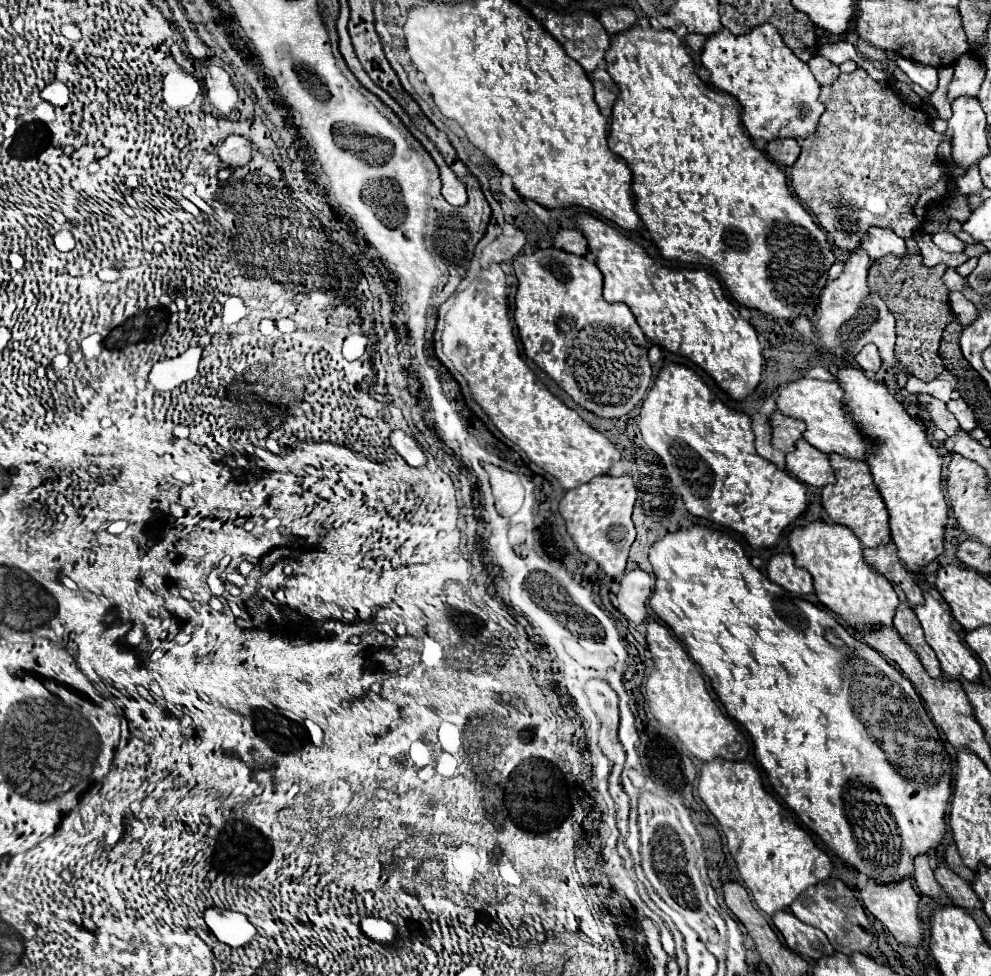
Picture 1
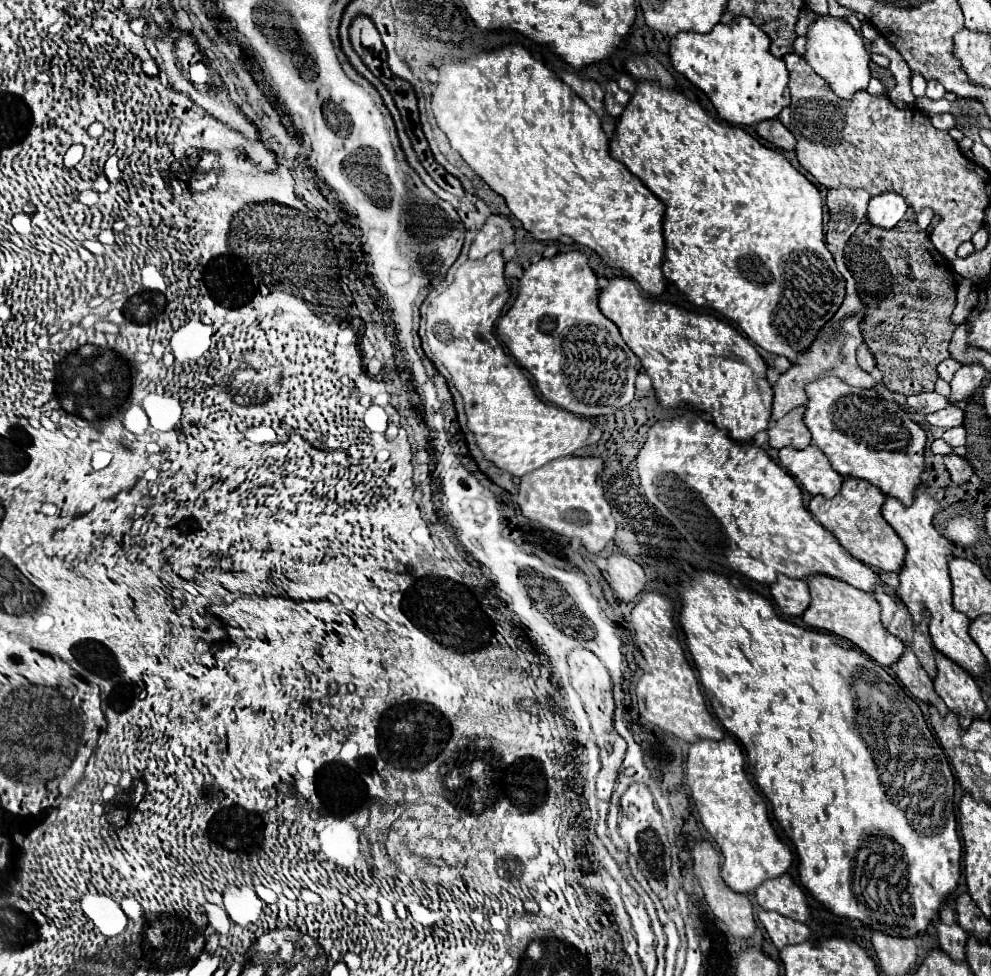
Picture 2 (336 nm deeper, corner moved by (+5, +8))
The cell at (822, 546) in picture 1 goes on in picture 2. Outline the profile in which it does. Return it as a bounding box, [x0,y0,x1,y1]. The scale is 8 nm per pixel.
[803,574,905,666]

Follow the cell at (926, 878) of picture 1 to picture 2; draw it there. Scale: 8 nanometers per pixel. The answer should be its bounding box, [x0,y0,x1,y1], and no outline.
[935,920,967,960]

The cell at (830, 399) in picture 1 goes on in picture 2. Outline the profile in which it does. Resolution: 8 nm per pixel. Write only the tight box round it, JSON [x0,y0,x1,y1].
[805,378,925,506]

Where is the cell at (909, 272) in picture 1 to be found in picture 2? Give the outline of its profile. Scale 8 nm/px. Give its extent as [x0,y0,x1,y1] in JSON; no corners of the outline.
[845,218,957,396]

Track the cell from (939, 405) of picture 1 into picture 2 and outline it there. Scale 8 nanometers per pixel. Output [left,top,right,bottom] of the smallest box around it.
[943,454,973,484]

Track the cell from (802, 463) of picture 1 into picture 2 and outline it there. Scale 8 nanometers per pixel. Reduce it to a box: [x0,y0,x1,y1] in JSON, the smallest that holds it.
[779,444,843,498]

